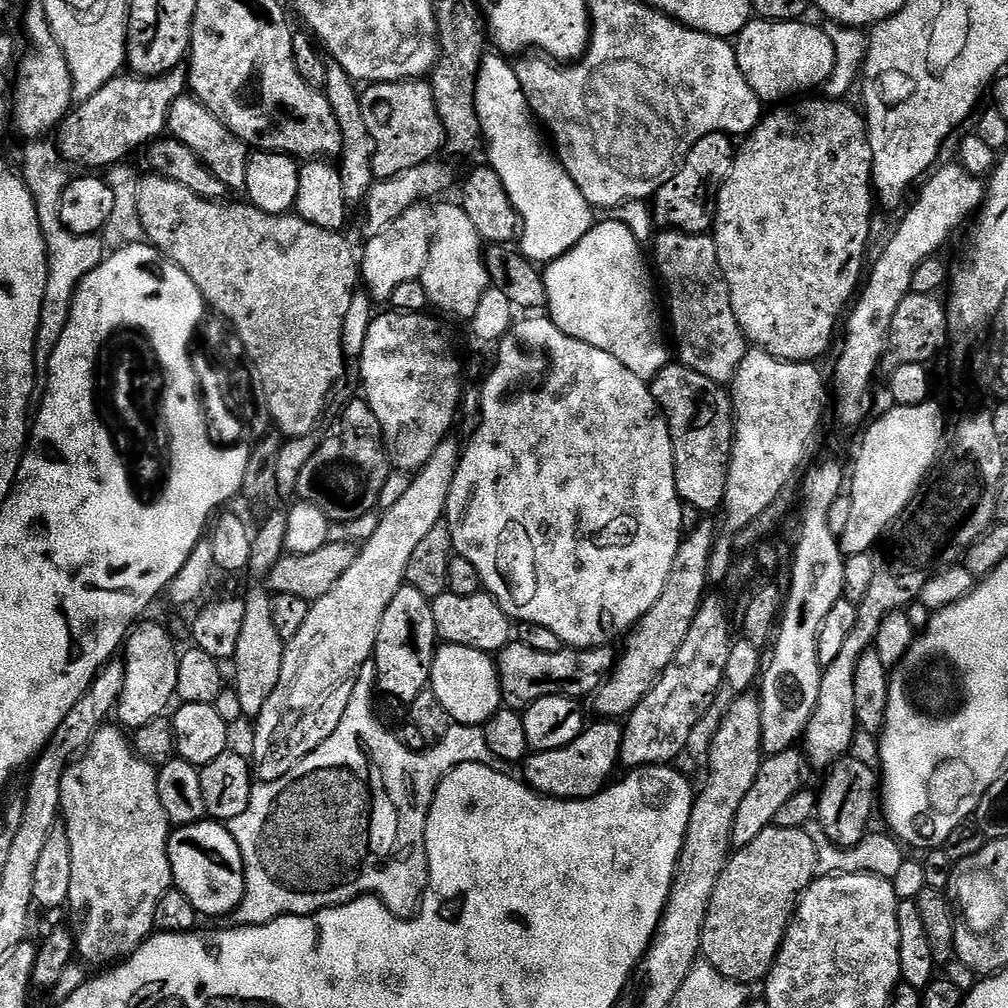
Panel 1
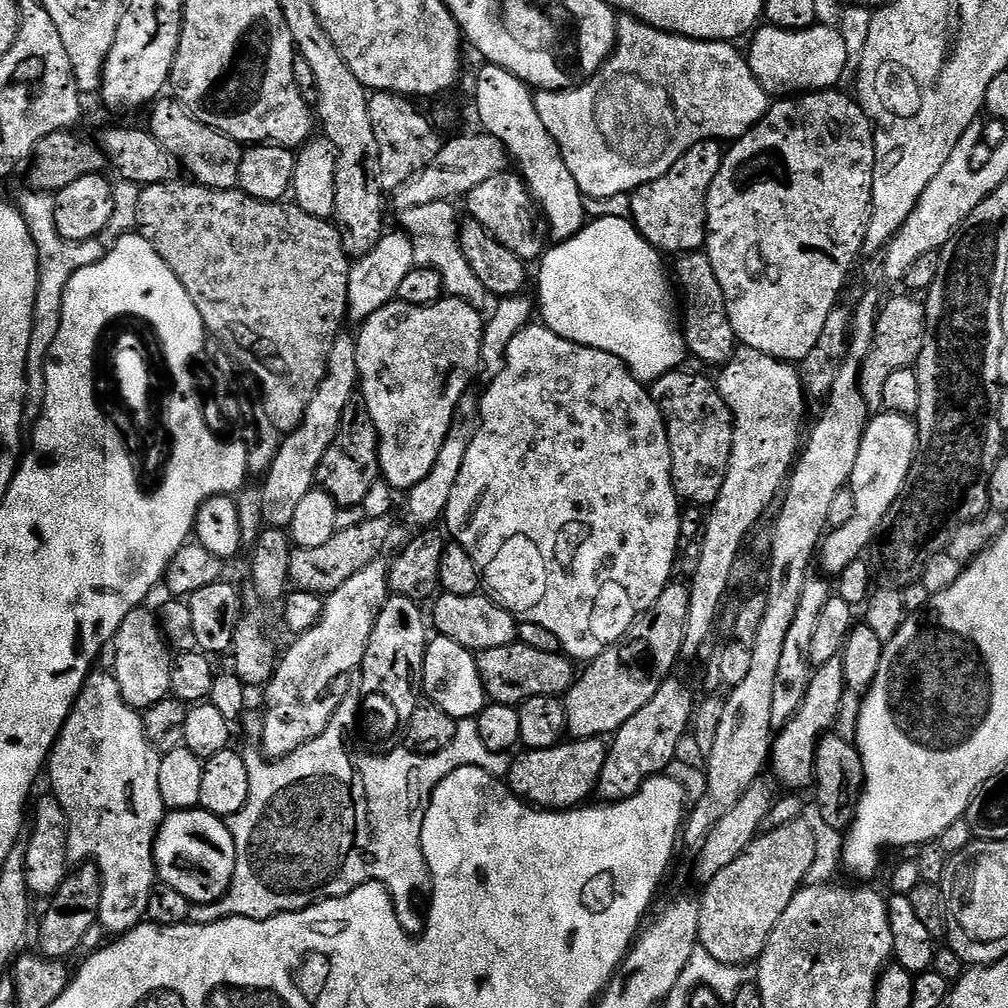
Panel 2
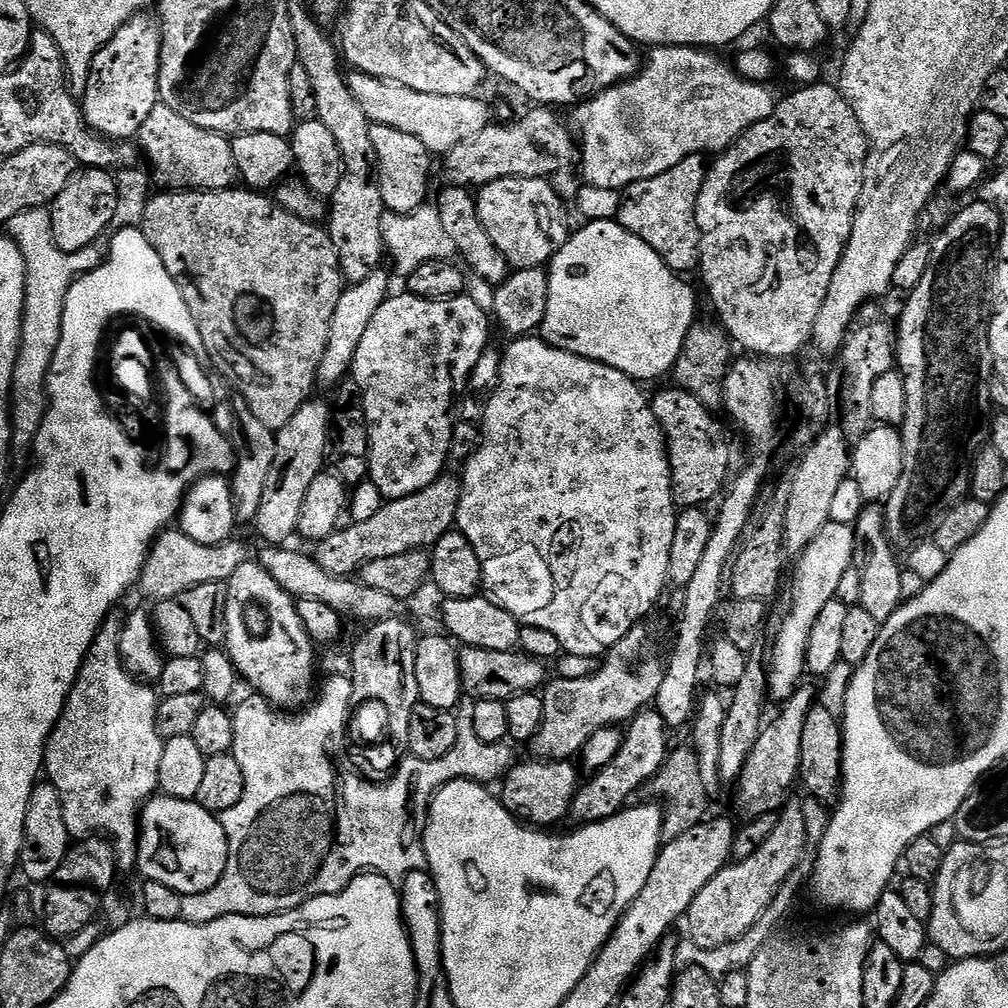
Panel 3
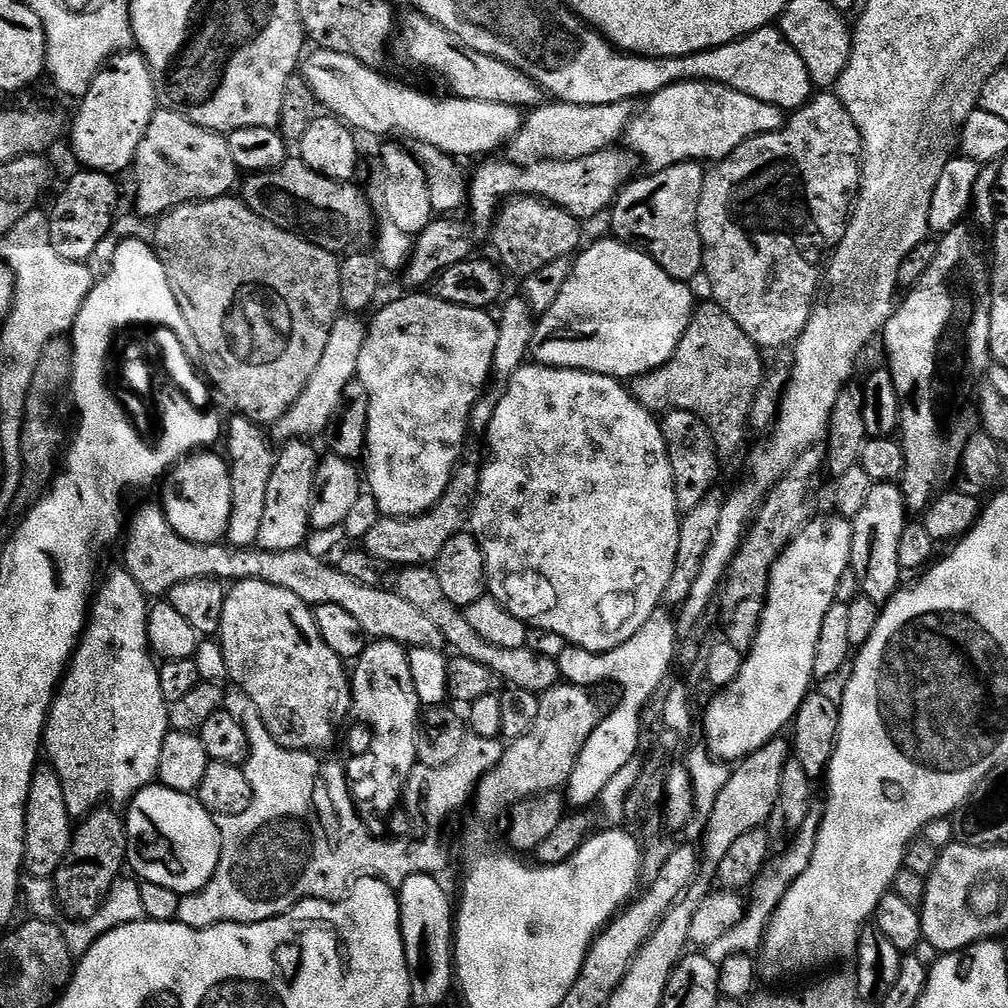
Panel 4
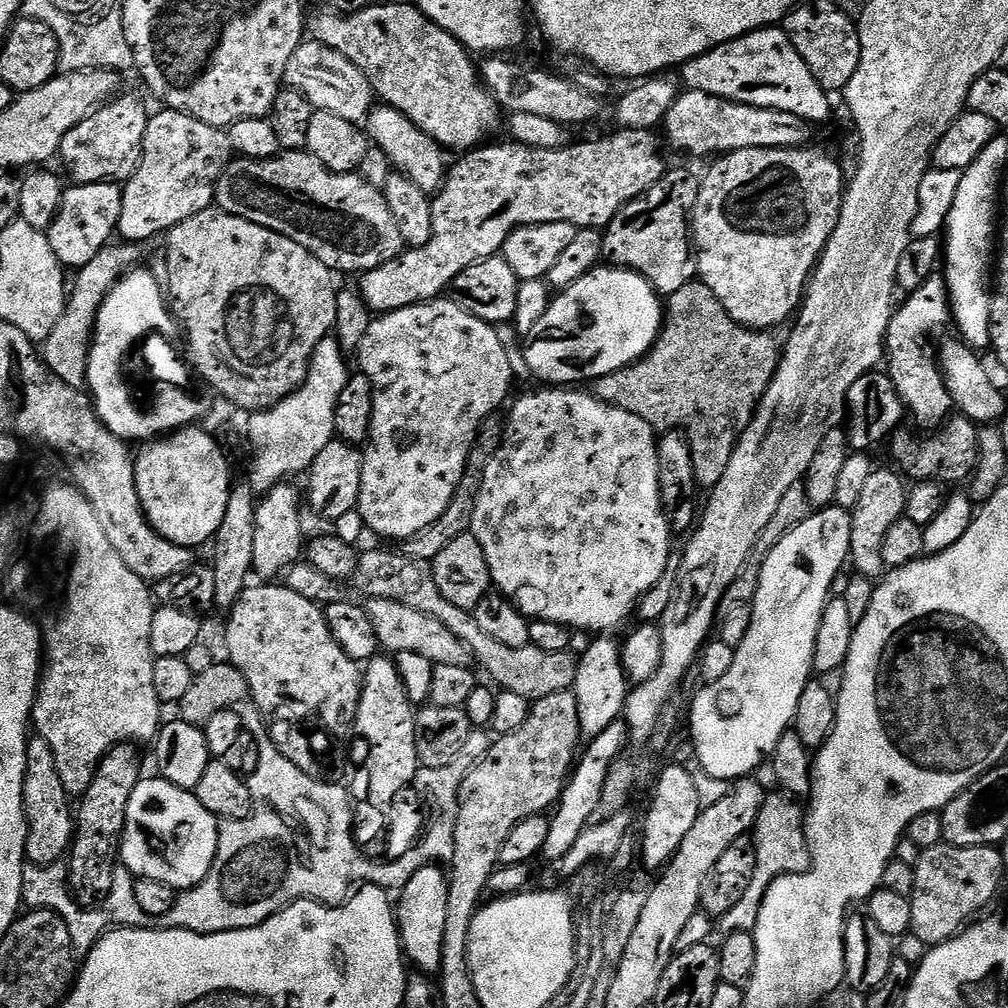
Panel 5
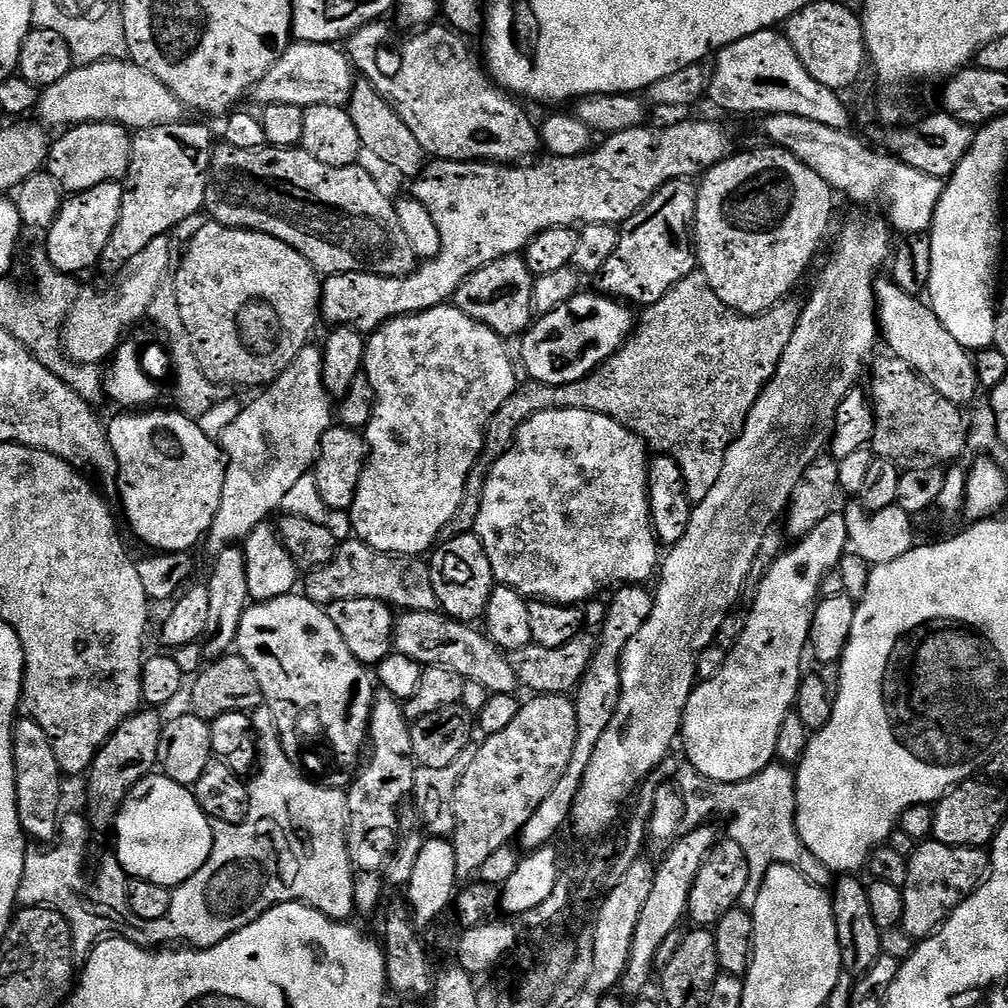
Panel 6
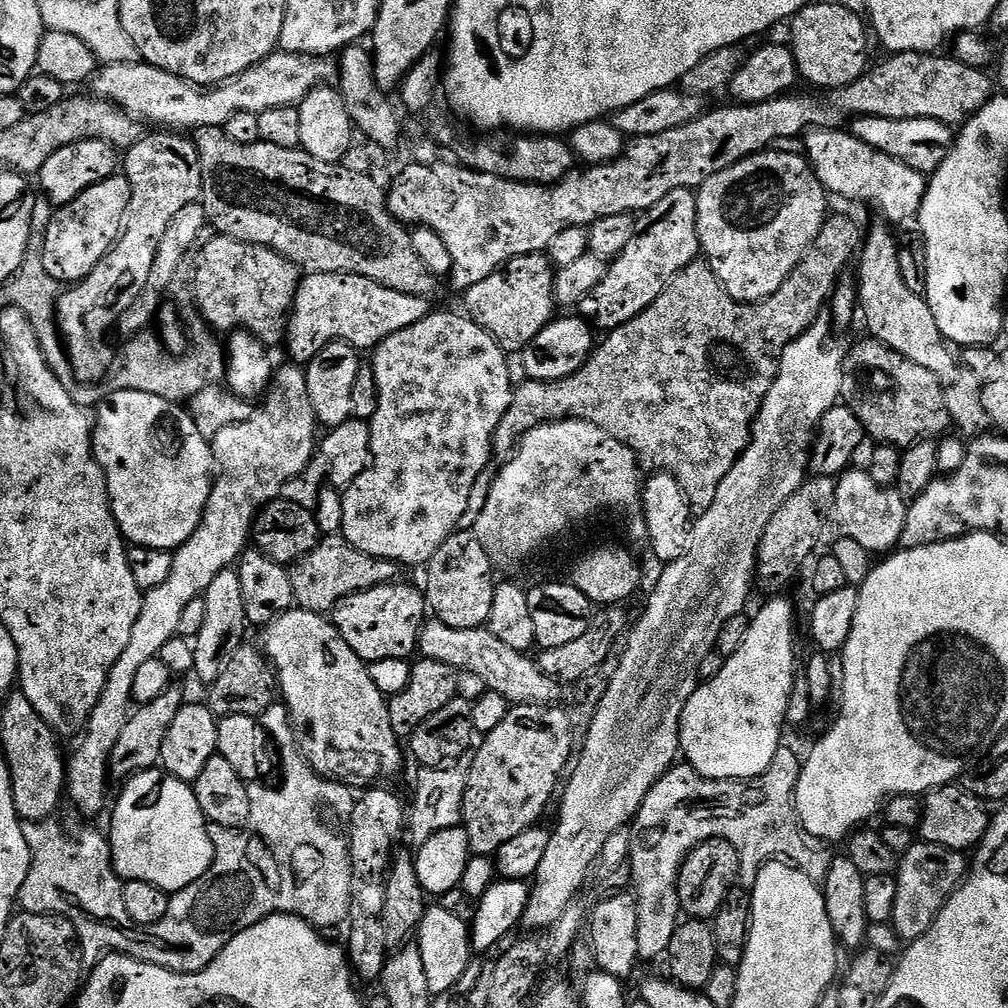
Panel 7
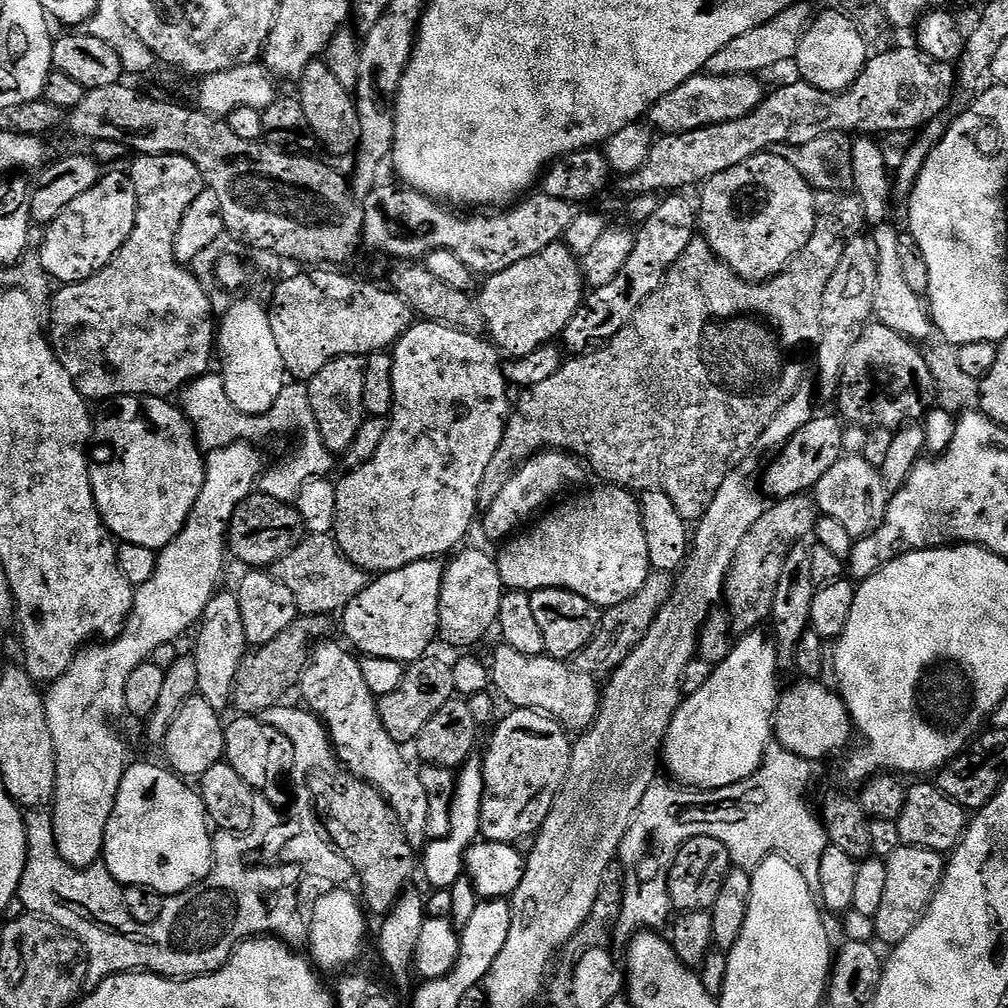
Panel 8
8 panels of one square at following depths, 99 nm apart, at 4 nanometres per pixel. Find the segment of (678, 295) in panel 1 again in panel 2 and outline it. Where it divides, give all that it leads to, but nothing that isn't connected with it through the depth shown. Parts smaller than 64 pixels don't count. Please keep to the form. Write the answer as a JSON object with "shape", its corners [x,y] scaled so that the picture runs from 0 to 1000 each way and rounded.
{"shape":[[[691,248],[674,255],[671,262],[671,278],[675,281],[675,290],[679,293],[679,317],[677,313],[677,328],[679,343],[698,361],[721,361],[726,350],[732,344],[728,327],[724,323],[722,309],[718,303],[718,293],[708,276],[707,265],[704,264],[701,253]]]}

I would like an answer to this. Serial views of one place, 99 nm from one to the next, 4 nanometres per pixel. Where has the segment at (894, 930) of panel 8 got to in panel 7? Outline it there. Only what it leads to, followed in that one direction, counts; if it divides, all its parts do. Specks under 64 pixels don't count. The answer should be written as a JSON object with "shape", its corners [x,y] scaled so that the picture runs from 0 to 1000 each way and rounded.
{"shape":[[[907,835],[897,849],[892,850],[891,860],[887,866],[889,886],[887,887],[887,907],[883,914],[894,931],[904,935],[915,931],[925,922],[929,908],[937,901],[937,896],[944,890],[945,885],[956,876],[962,853],[955,845],[943,845],[941,841]]]}

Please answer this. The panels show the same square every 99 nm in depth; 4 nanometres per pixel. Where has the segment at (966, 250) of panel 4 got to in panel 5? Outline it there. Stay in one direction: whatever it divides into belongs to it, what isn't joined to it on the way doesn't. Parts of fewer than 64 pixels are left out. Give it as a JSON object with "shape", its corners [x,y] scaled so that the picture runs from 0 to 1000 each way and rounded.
{"shape":[[[930,272],[924,274],[911,288],[907,288],[900,295],[897,303],[890,305],[885,312],[885,318],[881,321],[881,336],[879,338],[879,368],[881,374],[887,379],[891,387],[893,396],[897,399],[897,404],[903,410],[903,417],[910,421],[908,424],[921,425],[913,427],[929,427],[934,424],[945,412],[946,404],[942,389],[937,378],[937,372],[930,354],[927,352],[927,345],[921,342],[921,336],[928,331],[932,325],[937,325],[944,317],[944,307],[940,297],[940,284],[936,273]]]}

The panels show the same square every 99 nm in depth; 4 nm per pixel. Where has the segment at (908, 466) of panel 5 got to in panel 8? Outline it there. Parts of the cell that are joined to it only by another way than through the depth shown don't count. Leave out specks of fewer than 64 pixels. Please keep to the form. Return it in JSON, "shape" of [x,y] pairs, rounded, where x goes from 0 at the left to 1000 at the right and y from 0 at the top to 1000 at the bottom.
{"shape":[[[865,319],[856,325],[854,333],[847,340],[847,345],[843,347],[837,369],[834,371],[831,400],[833,399],[832,408],[836,416],[847,421],[855,421],[862,427],[871,424],[889,427],[902,419],[912,418],[919,407],[926,404],[929,384],[925,378],[923,363],[919,363],[917,349],[909,345],[912,344],[906,338],[883,327],[883,323],[878,321]]]}

